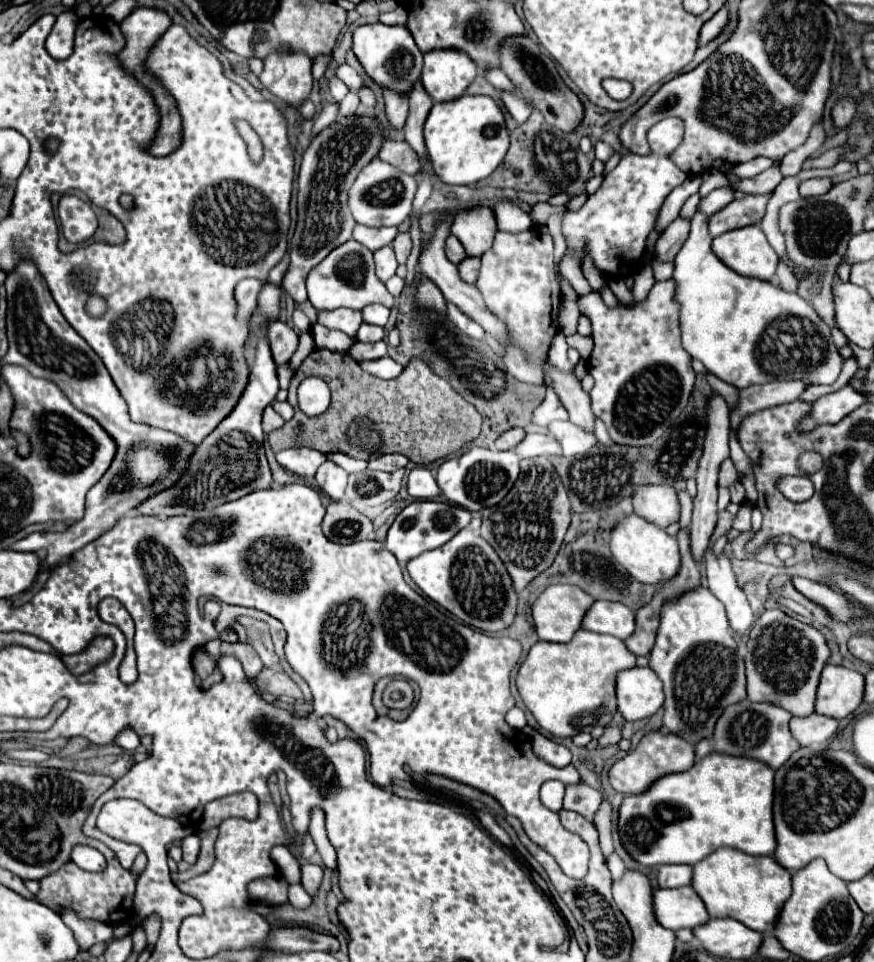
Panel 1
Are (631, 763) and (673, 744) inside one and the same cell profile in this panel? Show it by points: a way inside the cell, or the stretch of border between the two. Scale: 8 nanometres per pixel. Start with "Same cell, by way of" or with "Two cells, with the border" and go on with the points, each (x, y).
Same cell, by way of (649, 740)

